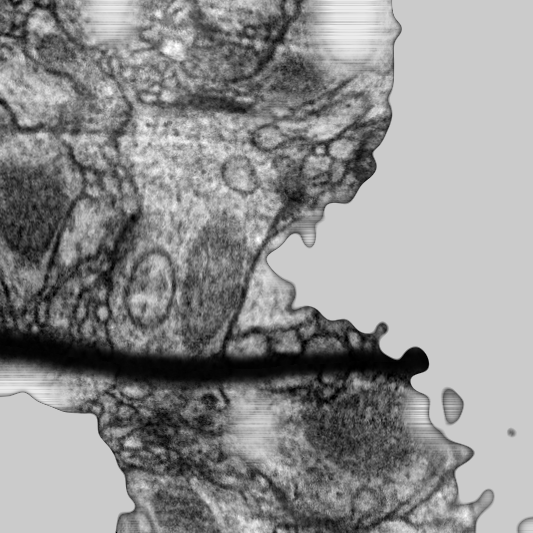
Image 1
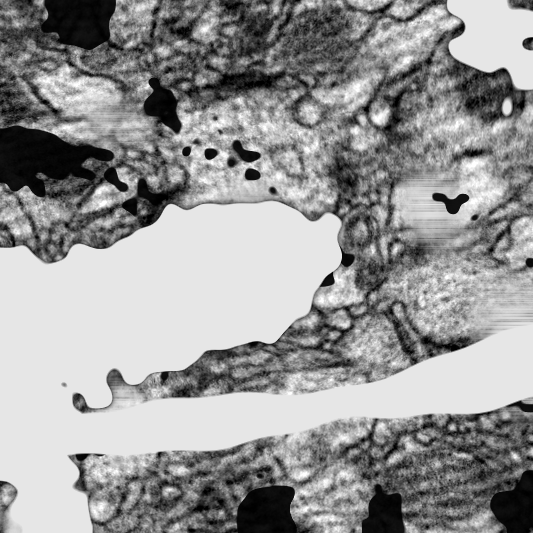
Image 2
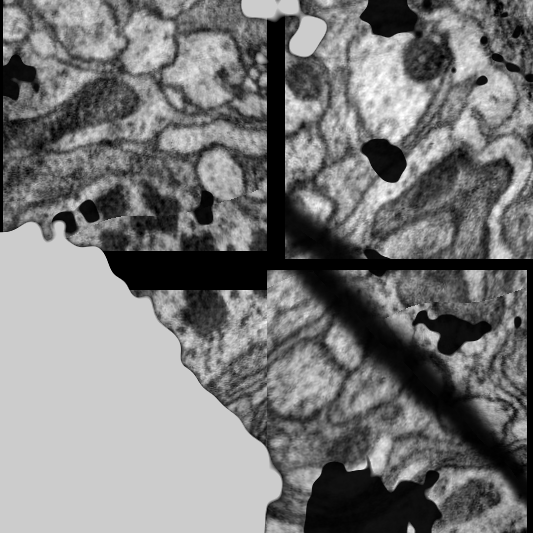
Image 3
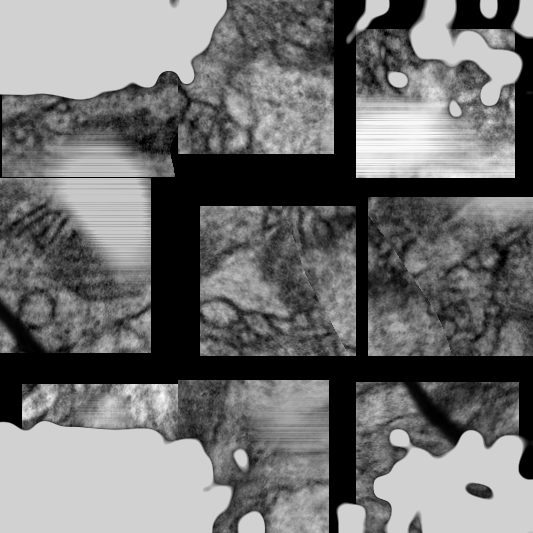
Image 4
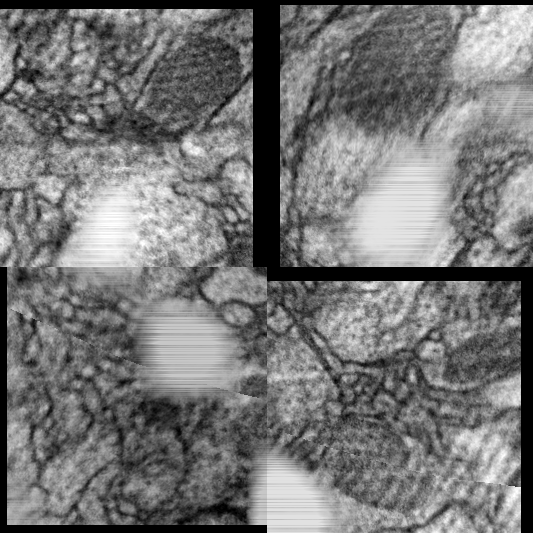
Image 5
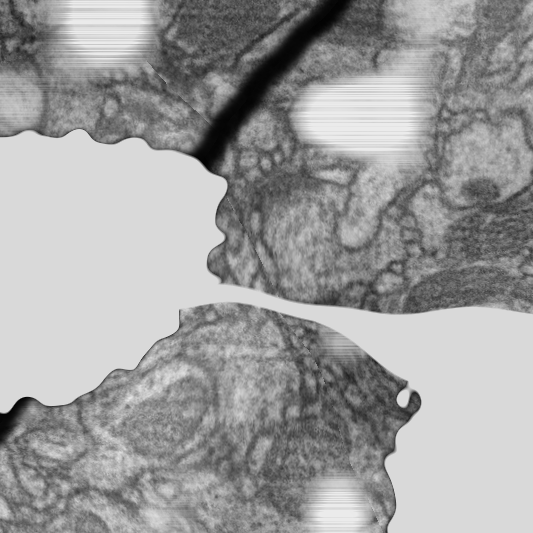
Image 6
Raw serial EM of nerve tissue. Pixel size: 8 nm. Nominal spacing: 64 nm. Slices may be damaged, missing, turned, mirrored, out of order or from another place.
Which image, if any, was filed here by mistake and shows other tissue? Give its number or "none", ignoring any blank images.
3

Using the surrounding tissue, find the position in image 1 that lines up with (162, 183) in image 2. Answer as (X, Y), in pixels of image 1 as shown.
(119, 217)

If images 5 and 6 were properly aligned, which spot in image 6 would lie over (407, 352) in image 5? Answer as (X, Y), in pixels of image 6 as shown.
(363, 286)

